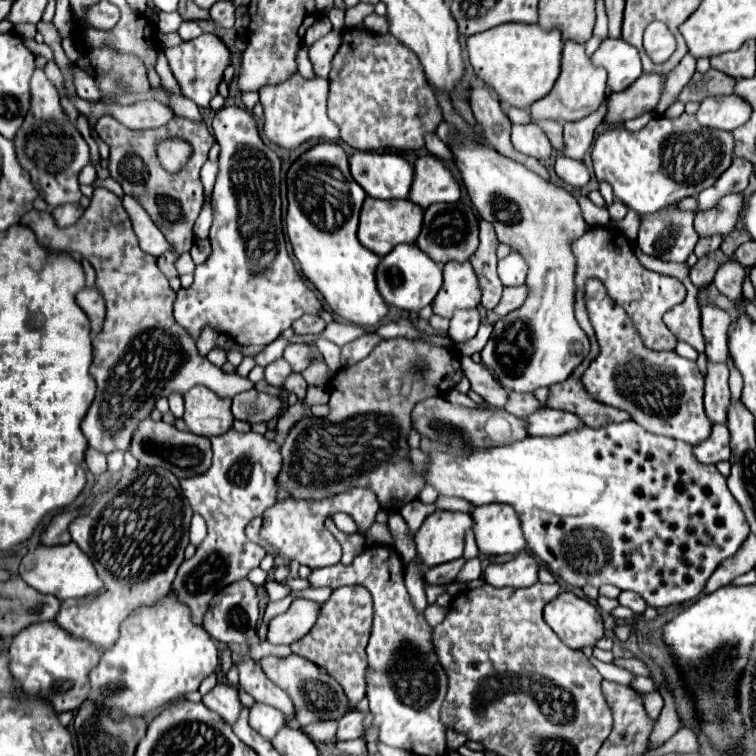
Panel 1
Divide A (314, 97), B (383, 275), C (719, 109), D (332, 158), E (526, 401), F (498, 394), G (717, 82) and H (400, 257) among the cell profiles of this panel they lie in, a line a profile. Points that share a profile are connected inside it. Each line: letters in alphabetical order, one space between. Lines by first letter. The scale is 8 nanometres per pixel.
A
B H
C
D
E
F
G

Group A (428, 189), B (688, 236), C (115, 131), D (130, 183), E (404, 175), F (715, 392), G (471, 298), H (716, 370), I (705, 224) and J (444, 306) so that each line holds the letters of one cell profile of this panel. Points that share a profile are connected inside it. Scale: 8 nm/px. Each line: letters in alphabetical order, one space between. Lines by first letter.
A
B
C D
E
F H
G J
I

